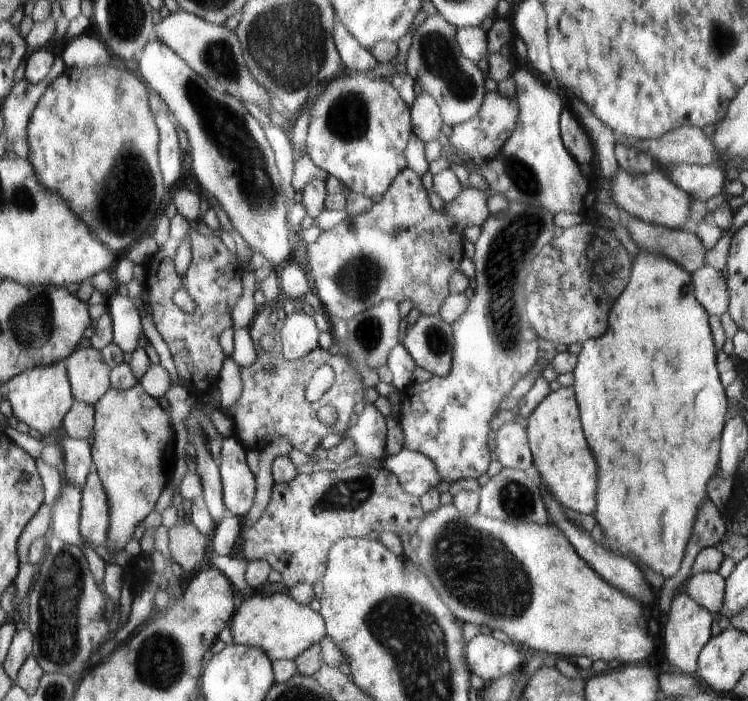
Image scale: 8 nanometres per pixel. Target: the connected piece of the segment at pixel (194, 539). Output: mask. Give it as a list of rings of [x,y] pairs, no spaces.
[[[186,519],[169,531],[170,549],[173,560],[180,564],[185,572],[197,574],[205,560],[206,547],[209,544],[197,524]]]

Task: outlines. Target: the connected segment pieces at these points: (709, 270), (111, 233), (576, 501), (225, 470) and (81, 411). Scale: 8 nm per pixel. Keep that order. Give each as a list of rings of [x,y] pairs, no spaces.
[[[704,265],[691,273],[695,297],[708,315],[721,317],[730,310],[730,292],[726,275],[711,265]]]
[[[120,64],[100,65],[85,69],[68,67],[67,71],[59,76],[52,86],[49,86],[28,127],[29,159],[36,167],[40,180],[46,185],[46,188],[51,188],[52,192],[60,194],[62,200],[66,201],[66,204],[91,226],[97,239],[110,246],[119,256],[122,256],[122,250],[126,250],[132,242],[136,242],[140,236],[144,236],[148,232],[148,228],[154,224],[154,220],[160,212],[160,204],[164,204],[164,198],[166,198],[166,181],[162,176],[163,168],[161,167],[160,152],[158,152],[160,150],[161,132],[158,130],[159,124],[155,115],[146,84],[134,72],[127,70],[123,64],[121,68]]]
[[[554,386],[552,392],[538,404],[534,412],[528,418],[526,426],[530,450],[534,456],[535,474],[543,476],[545,486],[550,490],[554,500],[562,509],[572,508],[582,514],[592,514],[596,510],[596,488],[598,488],[598,468],[592,456],[592,450],[584,438],[580,416],[578,416],[578,404],[574,398],[574,388]]]
[[[234,436],[226,437],[218,458],[223,501],[226,508],[240,519],[253,507],[257,482],[251,455]]]
[[[76,399],[76,404],[68,413],[64,427],[70,437],[94,440],[97,428],[97,405],[89,405]]]

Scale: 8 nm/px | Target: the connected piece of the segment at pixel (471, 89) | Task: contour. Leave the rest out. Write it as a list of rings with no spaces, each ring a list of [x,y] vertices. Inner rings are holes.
[[[440,13],[428,15],[416,29],[406,60],[408,74],[420,82],[423,92],[430,93],[439,104],[444,124],[452,126],[469,121],[478,114],[485,97],[485,76],[461,51],[457,28]]]

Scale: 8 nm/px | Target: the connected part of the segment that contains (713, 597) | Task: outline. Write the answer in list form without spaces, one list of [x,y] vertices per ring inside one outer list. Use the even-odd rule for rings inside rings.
[[[702,571],[692,575],[686,586],[688,593],[701,607],[707,608],[711,614],[722,613],[723,598],[725,595],[725,579],[719,571]]]

